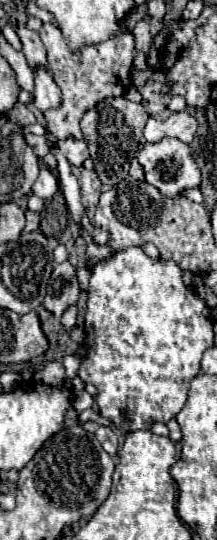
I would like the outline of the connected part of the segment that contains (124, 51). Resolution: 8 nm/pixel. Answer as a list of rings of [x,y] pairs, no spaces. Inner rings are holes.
[[[44,24],[38,34],[40,34],[40,38],[48,50],[50,72],[52,72],[54,82],[60,86],[62,100],[64,100],[62,106],[48,110],[44,114],[46,116],[46,130],[56,140],[62,140],[62,138],[80,140],[82,138],[80,118],[84,116],[84,112],[94,108],[100,100],[120,96],[130,88],[130,84],[132,84],[130,72],[132,72],[132,58],[134,58],[134,36],[128,32],[128,34],[116,36],[108,42],[86,46],[82,52],[72,52],[72,50],[68,50],[68,40],[64,38],[64,34],[54,24]]]

